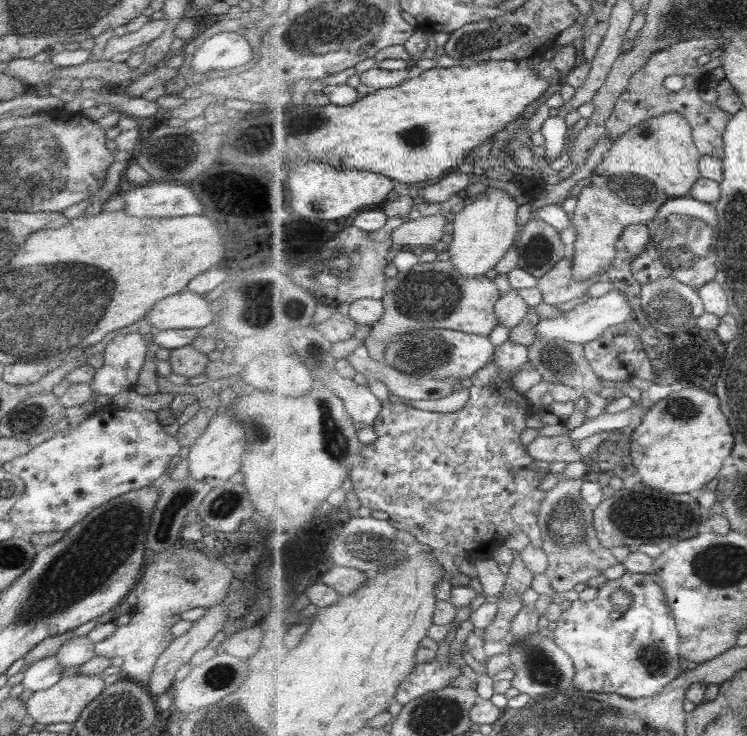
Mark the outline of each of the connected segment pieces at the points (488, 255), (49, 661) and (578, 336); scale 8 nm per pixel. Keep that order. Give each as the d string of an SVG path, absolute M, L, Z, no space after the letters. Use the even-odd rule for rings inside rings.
M487 185L477 200L460 212L454 221L454 240L450 245L451 260L466 277L478 277L494 271L502 259L516 246L520 237L518 208L521 199L513 198L500 188Z
M48 656L38 662L33 662L24 671L24 678L21 684L25 690L38 692L54 686L61 678L64 666L58 662L58 656Z
M613 288L607 295L590 297L586 303L566 311L566 313L560 315L560 317L541 319L537 324L537 338L542 340L556 340L560 338L560 340L566 340L572 343L583 345L593 344L596 340L600 339L609 328L622 323L628 324L632 311L632 306L630 306L626 295L619 289Z

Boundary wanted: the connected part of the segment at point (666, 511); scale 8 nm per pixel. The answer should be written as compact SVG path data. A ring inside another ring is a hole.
M640 483L636 484L636 488L621 489L613 497L604 500L594 514L601 542L611 549L629 546L638 548L642 544L655 544L664 548L698 537L707 527L704 512L695 494L668 494Z

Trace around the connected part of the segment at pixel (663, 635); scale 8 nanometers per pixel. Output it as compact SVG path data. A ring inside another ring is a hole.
M627 571L622 577L600 587L600 597L592 602L578 599L569 610L562 612L553 636L562 648L569 652L578 668L576 687L586 692L607 692L633 699L657 697L670 683L686 671L682 660L682 634L678 620L670 608L666 586L662 576L654 572L634 573ZM624 590L634 600L629 610L618 610L612 605L612 596Z

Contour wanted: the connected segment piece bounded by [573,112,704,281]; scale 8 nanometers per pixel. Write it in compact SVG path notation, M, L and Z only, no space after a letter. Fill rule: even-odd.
M678 112L667 113L638 124L620 140L615 141L603 161L595 167L591 184L584 187L578 196L575 222L579 237L575 246L574 277L584 281L596 279L603 273L606 275L614 266L616 244L623 238L626 228L632 224L648 225L656 220L658 212L668 200L691 196L694 186L703 177L703 157L694 138L693 125Z

